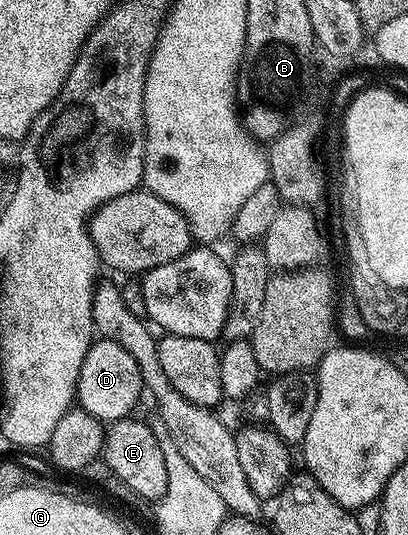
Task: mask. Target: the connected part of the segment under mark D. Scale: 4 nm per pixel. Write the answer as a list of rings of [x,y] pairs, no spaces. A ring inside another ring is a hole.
[[[97,338],[92,348],[86,353],[86,361],[82,361],[82,369],[78,373],[75,402],[90,417],[107,425],[116,419],[127,419],[133,414],[140,394],[146,388],[142,381],[142,373],[138,369],[138,361],[122,345],[109,339]]]

